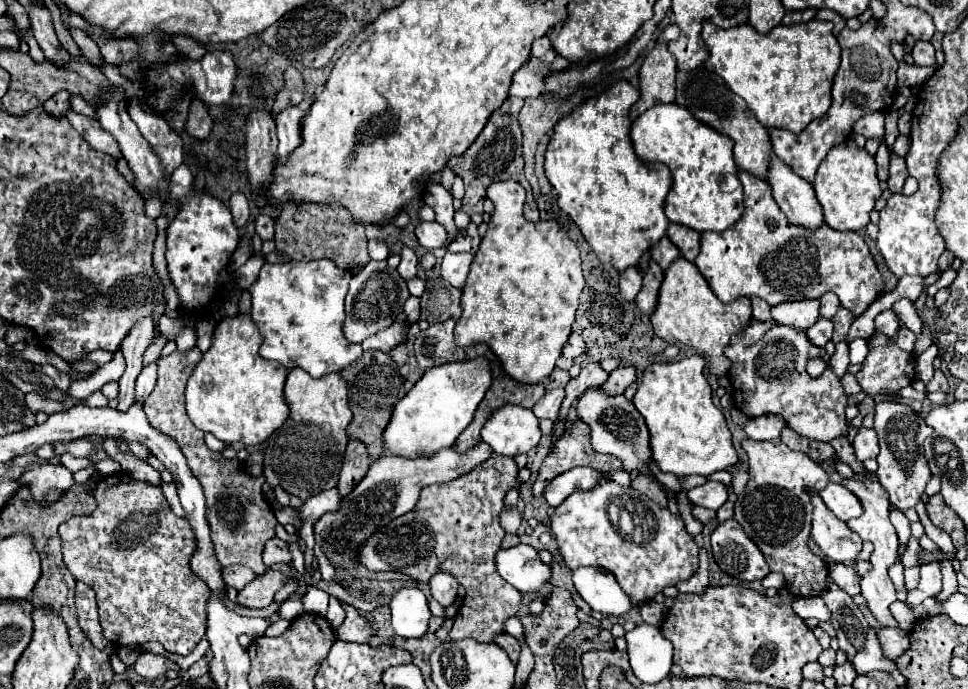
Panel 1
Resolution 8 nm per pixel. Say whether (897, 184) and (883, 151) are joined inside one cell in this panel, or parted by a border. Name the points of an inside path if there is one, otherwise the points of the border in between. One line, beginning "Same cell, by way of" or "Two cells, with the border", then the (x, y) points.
Two cells, with the border (887, 183), (889, 161), (892, 152)

